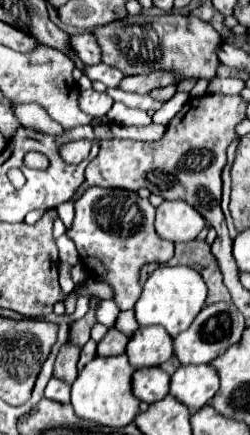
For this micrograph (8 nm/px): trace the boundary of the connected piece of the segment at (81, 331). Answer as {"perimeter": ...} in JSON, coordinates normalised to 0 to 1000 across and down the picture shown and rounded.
{"perimeter":[[[364,685],[356,690],[356,717],[324,731],[324,736],[300,736],[276,745],[276,759],[300,759],[300,777],[292,786],[308,795],[332,795],[348,782],[356,782],[356,768],[364,768],[364,754],[388,745],[388,731],[380,731],[380,713],[396,703],[396,690]]]}

